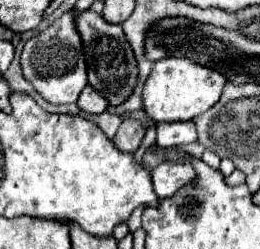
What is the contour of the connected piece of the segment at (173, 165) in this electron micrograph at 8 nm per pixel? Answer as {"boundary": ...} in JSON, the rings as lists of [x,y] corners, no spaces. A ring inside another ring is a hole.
{"boundary":[[[164,160],[160,166],[152,170],[152,182],[154,182],[154,192],[158,198],[170,198],[180,190],[182,186],[194,182],[196,172],[192,164],[188,162],[170,162]]]}

